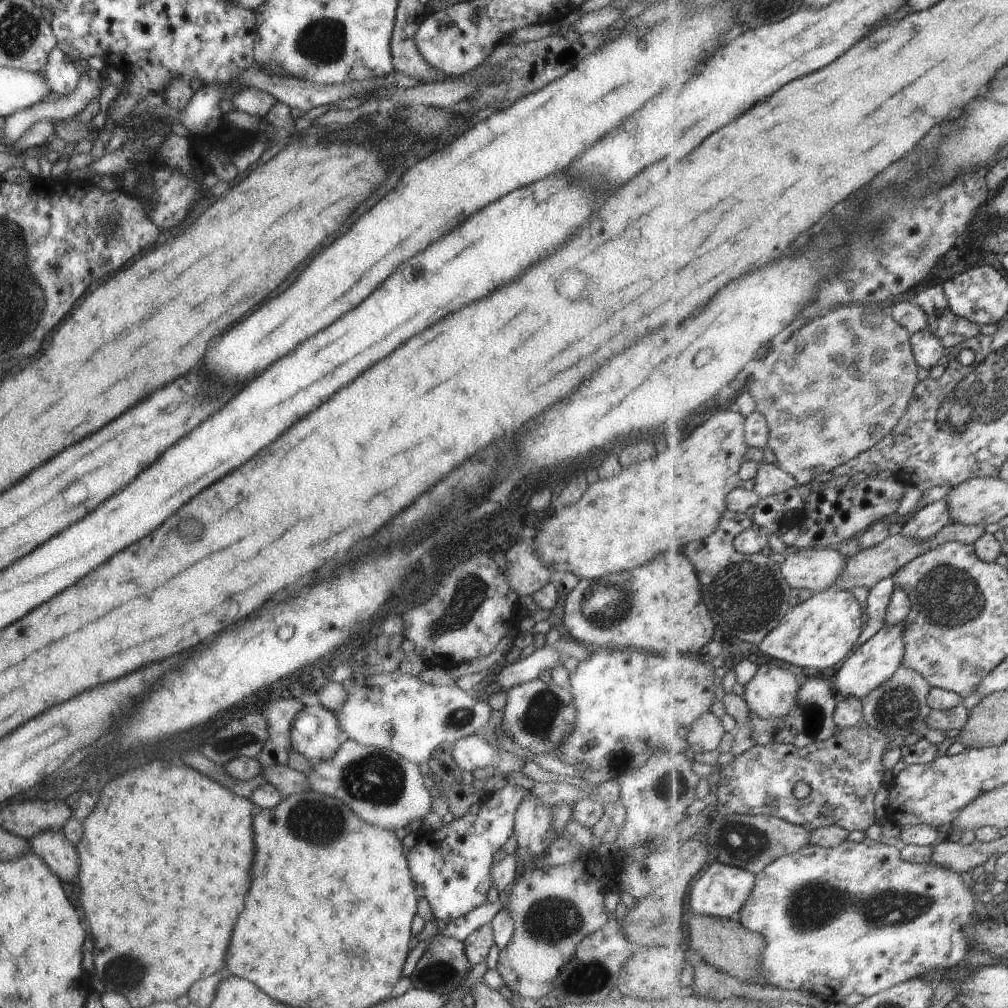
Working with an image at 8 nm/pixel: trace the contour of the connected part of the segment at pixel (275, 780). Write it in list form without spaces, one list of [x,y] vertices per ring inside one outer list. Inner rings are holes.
[[[272,764],[261,767],[260,774],[267,783],[271,783],[282,797],[309,790],[304,773],[297,772],[284,764]]]

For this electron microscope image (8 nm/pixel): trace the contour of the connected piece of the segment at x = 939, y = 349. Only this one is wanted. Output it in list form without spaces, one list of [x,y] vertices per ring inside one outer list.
[[[930,329],[911,335],[910,342],[919,367],[927,371],[937,366],[941,357],[949,351],[943,344],[943,340],[939,336],[935,336]]]

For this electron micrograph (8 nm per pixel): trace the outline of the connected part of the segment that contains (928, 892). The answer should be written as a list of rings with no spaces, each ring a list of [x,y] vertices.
[[[865,839],[860,843],[849,840],[837,847],[821,847],[807,845],[797,852],[785,855],[765,868],[764,872],[756,875],[756,886],[750,900],[747,900],[737,918],[740,924],[751,932],[759,932],[767,940],[767,948],[763,952],[763,974],[767,976],[770,987],[779,989],[806,991],[829,1000],[830,1004],[839,1003],[841,998],[858,994],[864,997],[873,997],[879,992],[890,990],[907,980],[917,979],[921,976],[931,976],[931,972],[947,972],[967,962],[974,950],[975,940],[972,932],[979,926],[979,916],[975,911],[979,896],[963,882],[961,874],[930,864],[910,863],[903,860],[902,852],[896,847],[880,842]]]

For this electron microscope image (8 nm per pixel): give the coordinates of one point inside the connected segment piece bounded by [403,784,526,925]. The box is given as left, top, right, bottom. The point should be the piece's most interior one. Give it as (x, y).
(459, 881)

